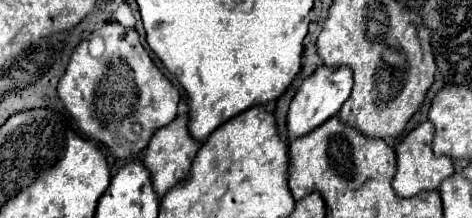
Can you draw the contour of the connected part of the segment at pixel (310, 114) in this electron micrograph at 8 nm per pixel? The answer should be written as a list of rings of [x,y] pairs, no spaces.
[[[318,66],[310,76],[306,76],[290,102],[288,110],[288,134],[290,136],[304,136],[310,130],[318,128],[324,120],[338,114],[344,100],[348,100],[352,92],[352,70],[348,66]]]

